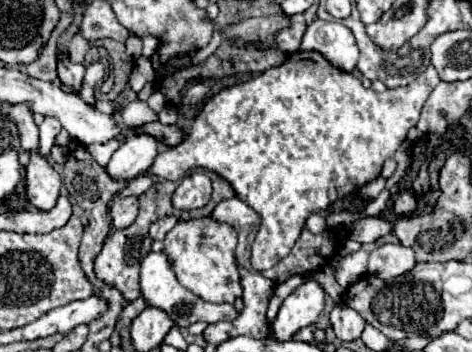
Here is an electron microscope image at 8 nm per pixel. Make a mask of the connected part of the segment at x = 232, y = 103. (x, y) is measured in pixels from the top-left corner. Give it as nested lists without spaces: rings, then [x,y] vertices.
[[[294,52],[288,54],[280,66],[264,70],[252,80],[212,96],[192,120],[186,138],[160,154],[150,172],[166,180],[180,180],[190,170],[204,168],[228,180],[236,196],[260,216],[250,262],[254,270],[264,272],[274,268],[290,252],[310,214],[326,210],[336,198],[344,198],[380,176],[382,164],[394,156],[406,140],[408,130],[416,126],[420,108],[438,82],[436,68],[428,66],[408,86],[374,92],[372,88],[364,88],[352,72],[332,66],[320,52]]]

